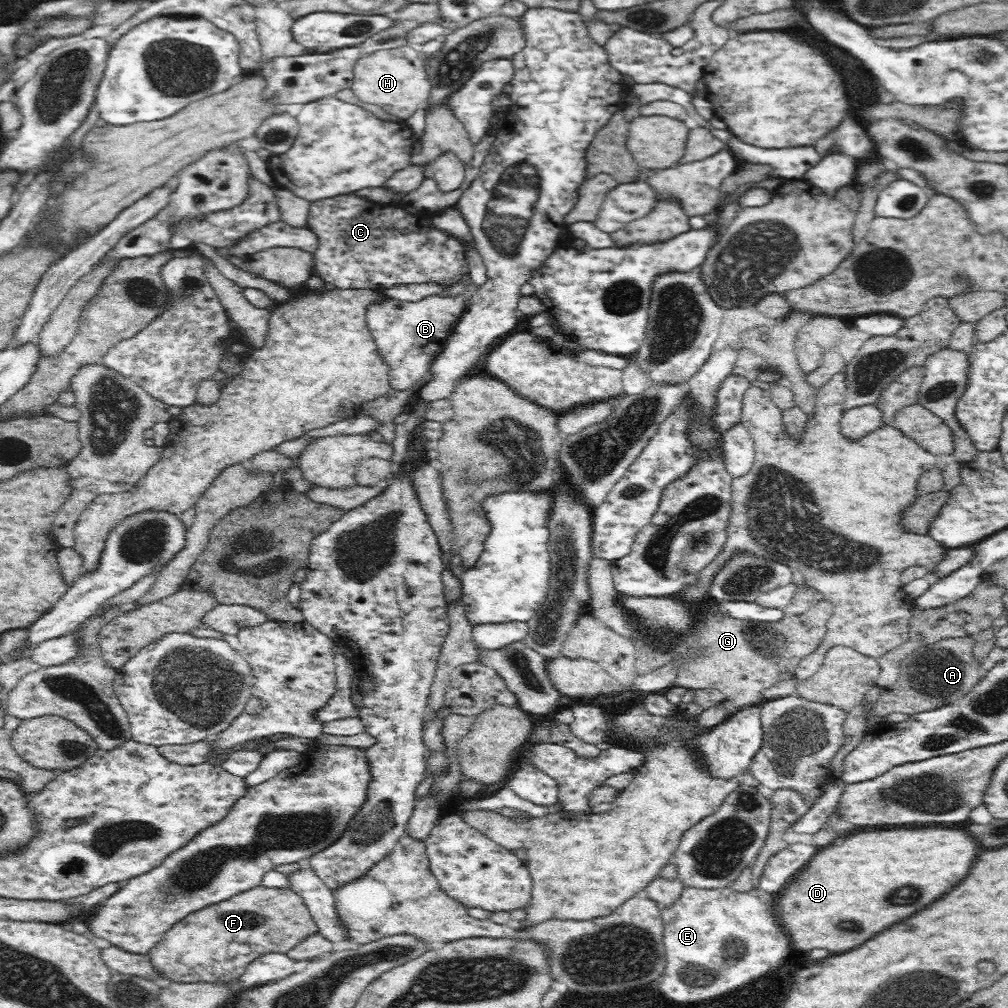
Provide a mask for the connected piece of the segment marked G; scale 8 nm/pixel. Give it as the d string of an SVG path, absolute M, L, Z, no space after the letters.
M816 604L800 615L784 614L780 620L768 623L754 623L728 618L724 614L708 614L707 618L695 628L695 634L688 635L672 651L660 651L652 642L639 636L635 644L635 666L638 675L648 674L692 652L696 648L703 650L701 657L686 661L674 687L688 688L692 691L713 688L724 694L722 704L730 714L743 711L744 708L760 707L767 700L762 692L772 688L786 678L793 678L798 663L808 654L812 654L824 638L826 622L831 616L830 604Z

